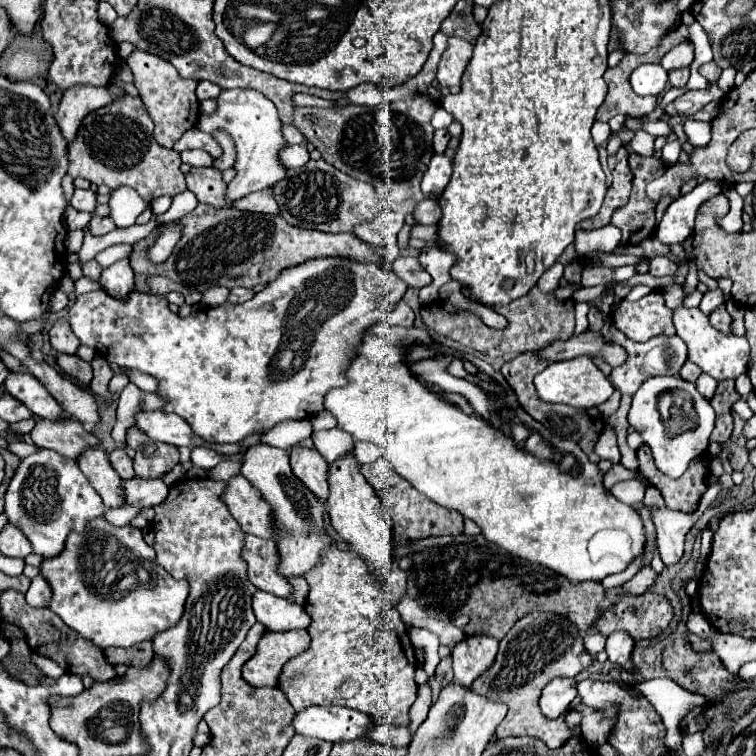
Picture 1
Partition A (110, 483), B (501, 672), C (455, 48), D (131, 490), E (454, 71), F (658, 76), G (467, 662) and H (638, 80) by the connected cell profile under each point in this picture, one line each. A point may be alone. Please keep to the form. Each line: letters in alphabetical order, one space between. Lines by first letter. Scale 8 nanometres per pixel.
A
B
C E
D
F H
G

